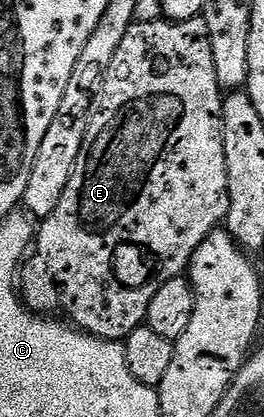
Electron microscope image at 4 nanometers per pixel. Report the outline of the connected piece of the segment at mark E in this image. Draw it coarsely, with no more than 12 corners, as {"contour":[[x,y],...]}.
{"contour":[[204,16],[134,21],[19,270],[145,324],[229,216]]}

